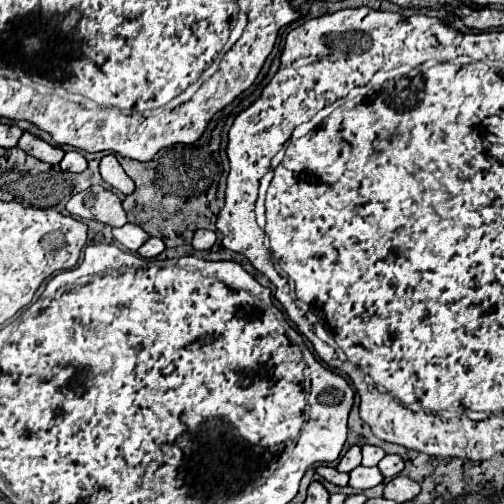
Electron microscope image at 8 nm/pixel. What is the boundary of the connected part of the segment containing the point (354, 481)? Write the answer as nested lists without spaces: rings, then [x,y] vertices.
[[[357,466],[349,472],[349,486],[357,488],[357,490],[365,490],[365,488],[373,488],[379,482],[383,482],[383,476],[379,472],[379,468],[367,468],[367,466]]]

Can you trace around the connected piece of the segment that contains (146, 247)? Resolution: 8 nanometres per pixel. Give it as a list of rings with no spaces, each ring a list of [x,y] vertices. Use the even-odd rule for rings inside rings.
[[[149,238],[149,240],[147,240],[147,242],[137,250],[137,254],[143,256],[143,258],[153,258],[153,256],[161,254],[163,248],[165,248],[163,240],[159,240],[159,238]]]

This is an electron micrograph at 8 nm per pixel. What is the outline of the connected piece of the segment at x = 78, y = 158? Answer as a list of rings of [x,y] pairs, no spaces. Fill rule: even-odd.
[[[69,150],[69,152],[65,152],[65,156],[63,156],[63,160],[59,162],[59,166],[61,166],[63,170],[83,172],[83,170],[87,168],[87,160],[83,158],[81,152],[77,152],[77,150]]]

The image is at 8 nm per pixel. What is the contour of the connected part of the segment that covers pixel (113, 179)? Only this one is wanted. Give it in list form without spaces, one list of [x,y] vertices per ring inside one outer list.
[[[107,154],[107,156],[101,158],[101,162],[99,162],[99,174],[101,174],[101,178],[107,184],[111,184],[113,188],[121,190],[123,194],[131,194],[133,188],[135,188],[133,180],[125,174],[125,170],[121,168],[121,164],[117,162],[117,158],[113,154]]]

